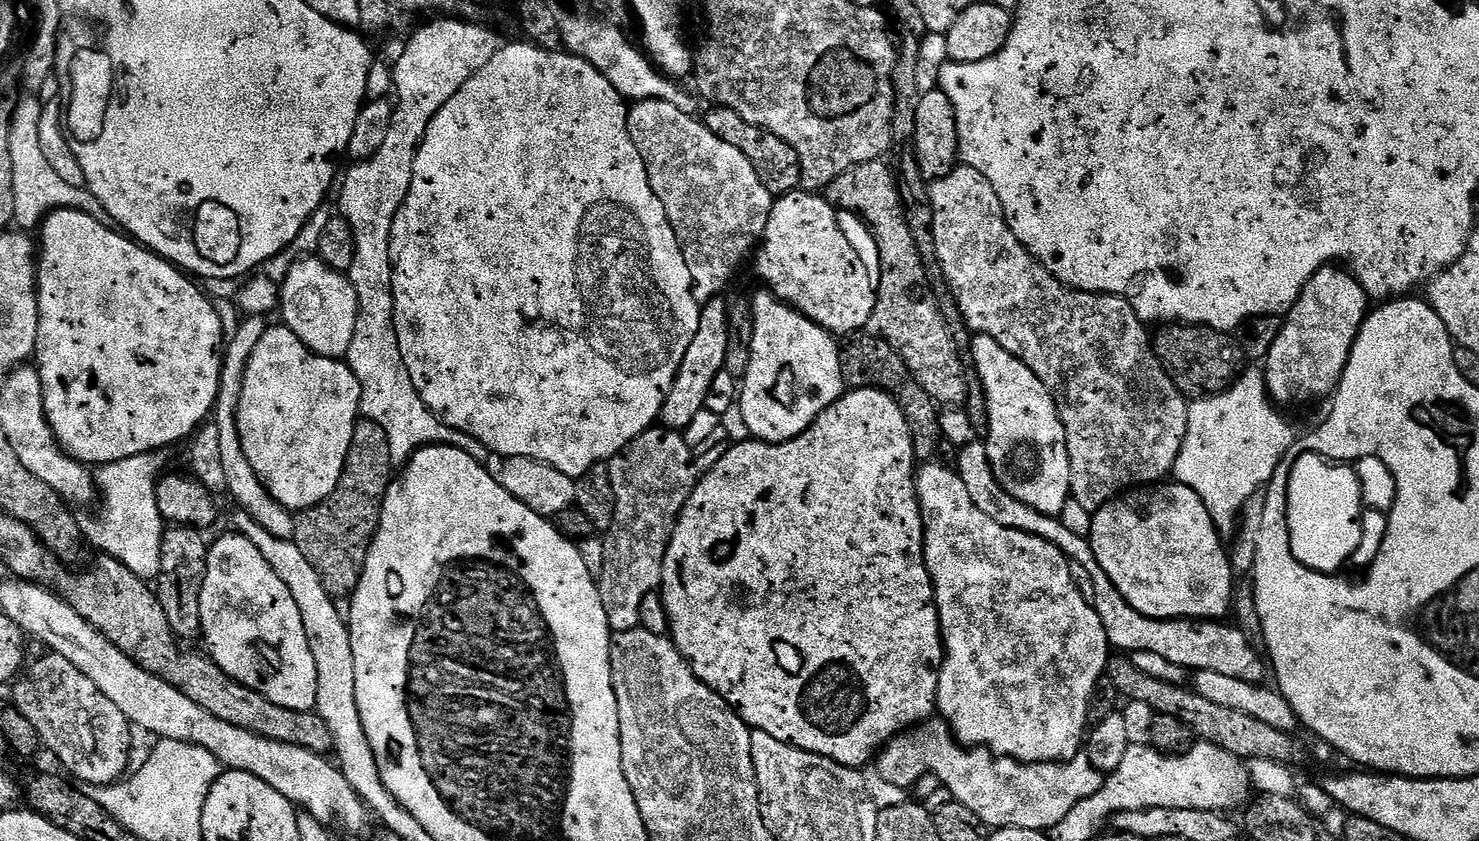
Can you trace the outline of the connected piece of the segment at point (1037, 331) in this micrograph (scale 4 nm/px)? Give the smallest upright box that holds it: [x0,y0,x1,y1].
[927,166,1189,514]

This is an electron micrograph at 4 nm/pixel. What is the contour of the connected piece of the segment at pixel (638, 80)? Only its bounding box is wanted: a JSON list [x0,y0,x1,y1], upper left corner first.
[561,20,676,102]

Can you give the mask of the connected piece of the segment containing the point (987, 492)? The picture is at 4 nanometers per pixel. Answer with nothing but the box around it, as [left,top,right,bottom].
[956,440,1087,558]

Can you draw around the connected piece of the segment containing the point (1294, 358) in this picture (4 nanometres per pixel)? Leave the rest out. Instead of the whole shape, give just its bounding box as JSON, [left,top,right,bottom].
[1262,270,1362,405]

